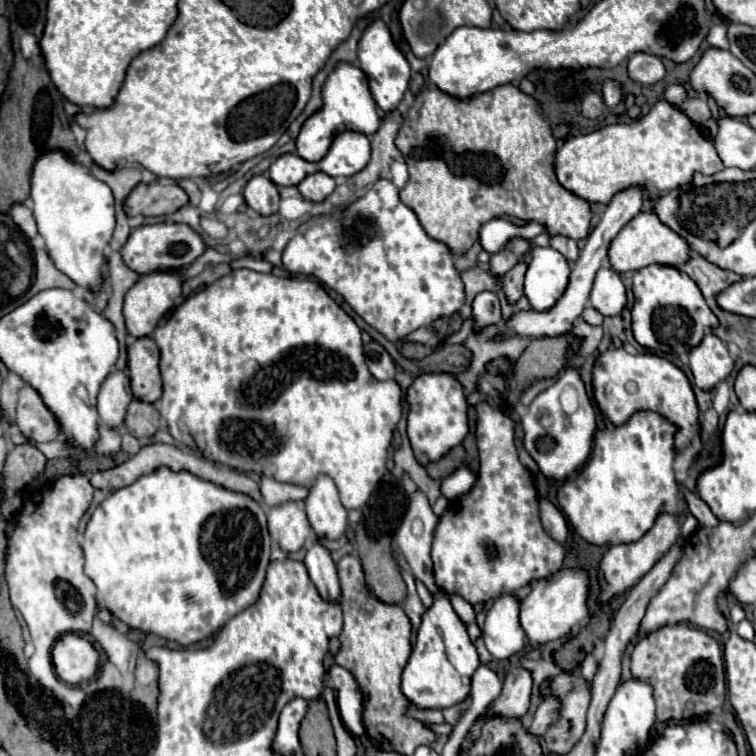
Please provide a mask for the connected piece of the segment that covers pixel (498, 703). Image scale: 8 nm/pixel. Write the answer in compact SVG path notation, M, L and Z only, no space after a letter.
M513 666L507 674L507 678L503 680L503 690L499 694L499 700L493 700L485 712L489 712L489 708L493 708L493 712L497 712L497 716L525 716L527 708L529 708L529 696L531 696L531 674L527 670L523 670L521 666Z

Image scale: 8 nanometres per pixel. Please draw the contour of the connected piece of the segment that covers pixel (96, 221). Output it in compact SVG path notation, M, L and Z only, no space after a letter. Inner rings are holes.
M55 150L35 162L31 176L31 212L55 268L67 274L77 286L99 292L105 280L101 272L105 264L103 250L115 230L113 194L109 186L93 178L93 174L79 162L73 162L65 152Z

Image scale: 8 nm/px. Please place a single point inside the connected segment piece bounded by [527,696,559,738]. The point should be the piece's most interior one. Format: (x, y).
(546, 712)

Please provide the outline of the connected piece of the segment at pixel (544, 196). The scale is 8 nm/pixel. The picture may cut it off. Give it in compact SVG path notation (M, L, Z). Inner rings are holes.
M433 84L427 86L407 110L395 146L409 168L409 182L401 190L401 200L417 214L425 232L445 242L453 254L465 252L477 240L479 228L501 214L541 222L549 228L551 236L563 234L581 240L589 234L591 204L563 188L555 176L557 140L549 120L543 116L539 102L513 84L497 86L469 100L449 96Z

